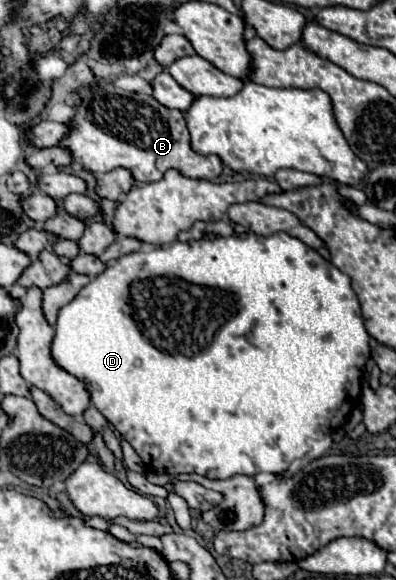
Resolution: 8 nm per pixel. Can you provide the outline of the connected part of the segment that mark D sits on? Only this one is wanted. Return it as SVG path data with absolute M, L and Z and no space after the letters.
M247 233L187 243L175 241L169 247L157 247L149 253L135 251L131 255L123 255L59 311L51 351L61 369L69 371L87 385L91 403L109 423L113 423L121 437L133 445L147 469L169 475L199 473L209 479L227 479L233 475L255 475L261 471L279 475L311 449L311 441L325 437L345 423L361 395L361 375L369 357L369 335L363 327L351 279L345 273L323 259L315 249L287 233L275 233L269 237Z

